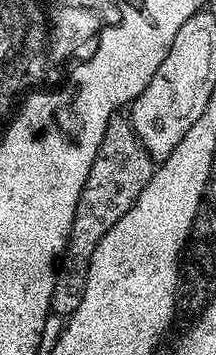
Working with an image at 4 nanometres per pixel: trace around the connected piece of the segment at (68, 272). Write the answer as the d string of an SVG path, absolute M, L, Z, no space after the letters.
M114 114L107 122L107 130L103 130L103 142L99 142L99 150L95 154L95 162L91 162L91 174L87 174L87 182L79 194L79 202L75 206L75 218L71 222L69 237L65 243L65 250L61 253L59 267L57 269L57 281L51 294L50 313L68 318L73 315L75 310L79 310L79 302L83 302L83 290L87 286L87 270L91 266L91 254L95 254L95 246L135 206L135 198L143 194L143 186L151 182L155 171L155 161L149 157L147 150L142 146L141 140L135 134L133 123L129 121L128 115Z

